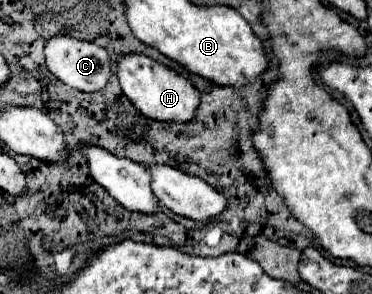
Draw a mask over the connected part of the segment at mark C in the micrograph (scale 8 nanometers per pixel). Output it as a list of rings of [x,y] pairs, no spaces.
[[[57,34],[53,38],[47,38],[43,52],[45,52],[45,64],[51,70],[51,74],[55,74],[61,82],[81,92],[101,90],[107,84],[109,76],[113,74],[113,60],[103,48],[69,34]]]

